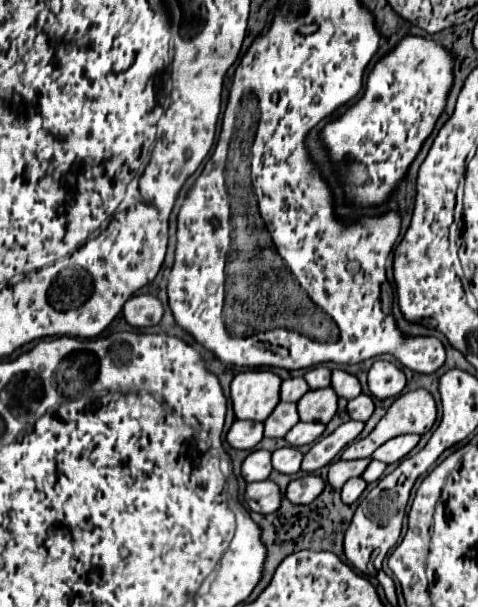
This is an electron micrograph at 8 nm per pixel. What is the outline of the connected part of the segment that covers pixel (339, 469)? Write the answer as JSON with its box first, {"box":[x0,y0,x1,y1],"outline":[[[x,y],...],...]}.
{"box":[327,457,373,489],"outline":[[[373,457],[355,459],[355,461],[341,461],[341,459],[339,459],[339,461],[335,461],[335,463],[329,467],[327,483],[329,483],[333,489],[341,489],[347,479],[363,475],[363,471],[367,469],[367,465],[369,465],[371,461],[373,461]]]}

